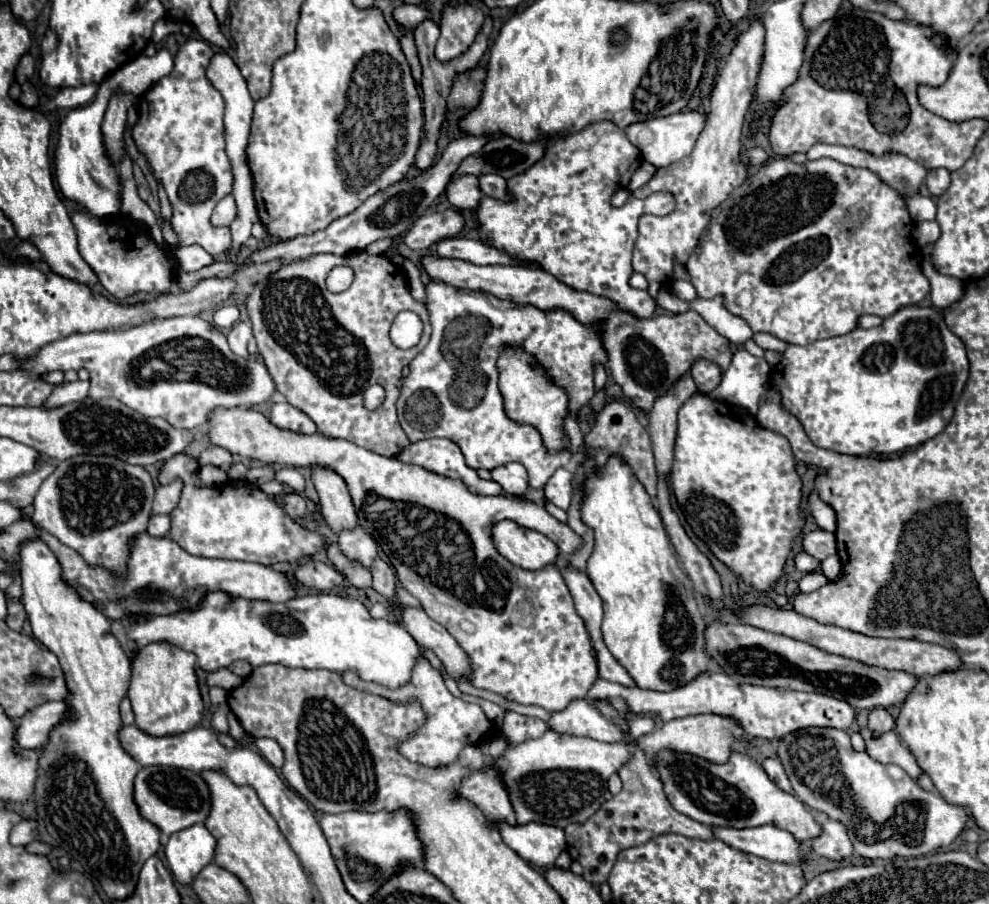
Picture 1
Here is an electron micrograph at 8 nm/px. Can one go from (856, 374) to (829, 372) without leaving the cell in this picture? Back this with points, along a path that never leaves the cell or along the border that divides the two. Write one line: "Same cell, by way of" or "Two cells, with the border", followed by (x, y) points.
Same cell, by way of (842, 371)

